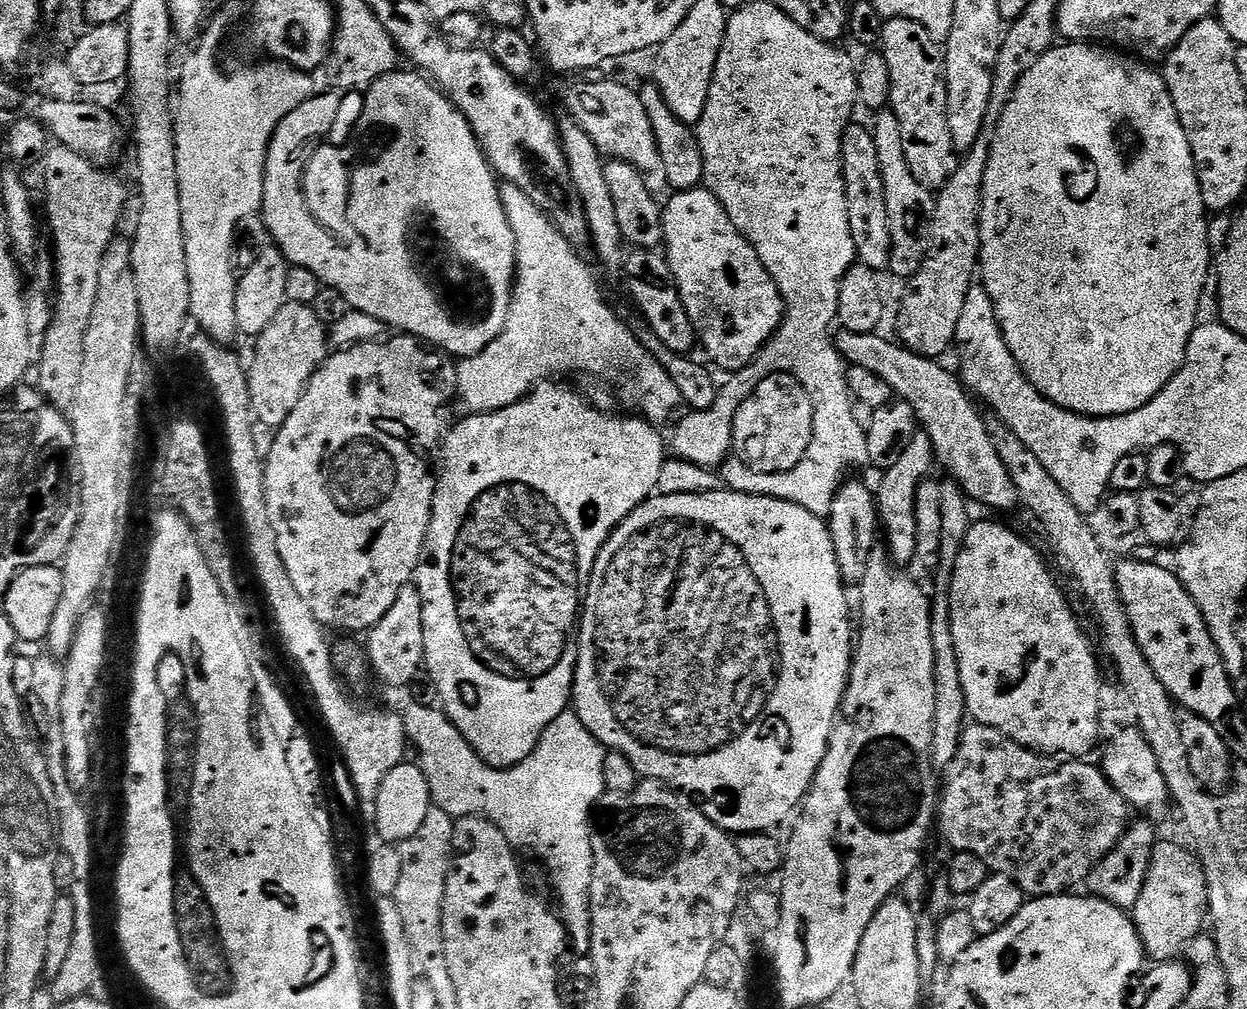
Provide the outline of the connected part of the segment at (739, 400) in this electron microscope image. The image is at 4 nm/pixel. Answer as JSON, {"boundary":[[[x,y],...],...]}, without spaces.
{"boundary":[[[784,366],[765,372],[748,393],[737,395],[728,416],[728,439],[737,461],[761,472],[785,472],[806,454],[812,437],[814,397],[795,371]]]}

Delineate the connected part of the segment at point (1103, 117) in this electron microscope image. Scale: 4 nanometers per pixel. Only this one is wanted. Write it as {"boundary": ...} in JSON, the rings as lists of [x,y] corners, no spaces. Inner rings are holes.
{"boundary":[[[1068,38],[1068,41],[1066,41],[1066,42],[1065,42],[1065,44],[1063,44],[1063,42],[1057,42],[1057,43],[1055,43],[1055,44],[1053,44],[1053,45],[1052,45],[1052,47],[1051,47],[1051,48],[1049,48],[1049,49],[1047,49],[1047,50],[1045,50],[1045,51],[1043,51],[1043,52],[1041,52],[1041,53],[1040,53],[1040,55],[1039,55],[1039,56],[1038,56],[1038,57],[1037,57],[1037,58],[1036,58],[1036,59],[1035,59],[1035,60],[1033,60],[1033,61],[1032,61],[1032,63],[1030,63],[1030,64],[1028,64],[1028,65],[1027,65],[1027,66],[1025,66],[1025,67],[1024,67],[1024,72],[1023,72],[1023,74],[1022,74],[1022,75],[1020,75],[1020,78],[1019,78],[1019,80],[1018,80],[1018,82],[1017,82],[1017,83],[1016,83],[1016,84],[1015,84],[1015,85],[1014,85],[1014,86],[1013,86],[1013,87],[1012,87],[1012,91],[1011,91],[1011,92],[1010,92],[1010,93],[1009,93],[1009,95],[1008,95],[1008,101],[1007,101],[1007,103],[1005,103],[1005,104],[1004,104],[1004,109],[1003,109],[1003,110],[1001,110],[1001,111],[1000,111],[1000,118],[999,118],[999,120],[998,120],[998,121],[997,121],[997,123],[996,123],[996,129],[995,129],[995,131],[993,131],[993,132],[992,132],[992,141],[991,141],[991,142],[990,142],[990,146],[989,146],[989,147],[988,147],[988,165],[987,165],[987,166],[986,166],[986,178],[985,178],[985,179],[984,179],[984,194],[983,194],[983,197],[982,197],[982,199],[981,199],[981,202],[980,202],[980,258],[979,258],[979,261],[978,261],[978,272],[979,272],[979,275],[980,275],[980,276],[981,276],[981,277],[982,277],[982,279],[983,279],[983,282],[984,282],[984,285],[986,285],[986,287],[987,287],[987,288],[988,288],[988,294],[989,294],[989,296],[990,296],[990,298],[991,298],[991,299],[992,299],[992,302],[993,302],[993,308],[994,308],[994,310],[995,310],[995,311],[996,311],[996,314],[997,314],[997,316],[998,316],[998,318],[999,318],[999,319],[1000,319],[1000,325],[1001,325],[1001,327],[1003,327],[1003,328],[1004,328],[1004,337],[1005,337],[1005,339],[1007,339],[1007,340],[1008,340],[1008,342],[1009,342],[1009,346],[1010,346],[1010,347],[1011,347],[1011,348],[1012,348],[1012,353],[1013,353],[1013,355],[1015,355],[1015,356],[1016,356],[1016,361],[1017,361],[1017,363],[1019,363],[1019,364],[1020,364],[1020,365],[1021,365],[1021,367],[1022,367],[1022,368],[1023,368],[1023,370],[1024,370],[1024,372],[1026,372],[1026,373],[1027,373],[1027,377],[1028,377],[1028,378],[1029,378],[1029,379],[1030,379],[1030,381],[1031,381],[1031,382],[1032,382],[1032,384],[1034,384],[1034,385],[1035,385],[1035,386],[1036,386],[1036,388],[1037,388],[1037,389],[1039,389],[1039,390],[1040,390],[1040,392],[1042,392],[1042,393],[1043,393],[1043,394],[1044,394],[1044,396],[1046,396],[1046,397],[1048,397],[1048,398],[1051,398],[1051,399],[1052,399],[1052,400],[1054,400],[1054,401],[1055,401],[1055,402],[1056,402],[1056,403],[1057,403],[1057,404],[1059,404],[1059,405],[1061,405],[1061,406],[1067,406],[1067,407],[1068,407],[1068,408],[1069,408],[1069,409],[1073,409],[1073,410],[1083,410],[1083,411],[1084,411],[1084,412],[1085,412],[1085,413],[1088,413],[1088,414],[1093,414],[1093,413],[1103,413],[1103,412],[1104,412],[1104,411],[1105,411],[1105,410],[1131,410],[1131,409],[1133,409],[1133,408],[1135,408],[1135,407],[1137,407],[1137,406],[1139,406],[1139,405],[1141,405],[1141,404],[1143,404],[1143,403],[1144,403],[1144,401],[1145,401],[1145,400],[1147,400],[1147,399],[1148,399],[1148,397],[1149,397],[1149,396],[1153,396],[1153,394],[1155,394],[1155,393],[1156,393],[1156,391],[1157,391],[1157,390],[1158,390],[1158,388],[1159,388],[1159,387],[1160,387],[1160,386],[1162,386],[1162,382],[1166,382],[1166,378],[1167,378],[1167,377],[1168,377],[1168,375],[1169,375],[1169,374],[1171,374],[1171,373],[1172,373],[1172,371],[1173,371],[1173,370],[1174,370],[1174,366],[1175,366],[1175,365],[1176,365],[1176,363],[1177,363],[1177,362],[1178,362],[1178,358],[1179,358],[1179,357],[1180,357],[1180,355],[1181,355],[1181,354],[1182,354],[1182,346],[1183,346],[1183,345],[1184,345],[1184,343],[1185,343],[1185,342],[1186,342],[1186,338],[1187,338],[1187,337],[1188,337],[1188,332],[1189,332],[1189,330],[1190,330],[1190,329],[1192,329],[1192,326],[1193,326],[1193,323],[1194,323],[1194,317],[1192,317],[1192,315],[1194,315],[1194,314],[1195,314],[1195,312],[1196,312],[1196,303],[1198,303],[1198,302],[1199,302],[1199,300],[1200,300],[1200,291],[1202,291],[1202,290],[1203,290],[1203,288],[1204,288],[1204,275],[1206,275],[1206,274],[1207,274],[1207,272],[1208,272],[1208,275],[1209,275],[1209,272],[1210,272],[1210,264],[1209,264],[1209,268],[1208,268],[1208,216],[1207,216],[1207,214],[1208,214],[1208,215],[1209,215],[1209,213],[1208,213],[1208,212],[1207,212],[1207,211],[1206,211],[1206,205],[1205,205],[1205,202],[1204,202],[1204,199],[1203,199],[1203,198],[1202,198],[1202,186],[1201,186],[1201,185],[1200,185],[1200,183],[1199,183],[1199,182],[1198,182],[1198,170],[1197,170],[1197,169],[1196,169],[1196,167],[1195,167],[1195,166],[1194,166],[1194,154],[1193,154],[1193,153],[1192,153],[1192,151],[1191,151],[1191,150],[1190,150],[1190,142],[1189,142],[1189,141],[1188,141],[1188,135],[1187,135],[1187,134],[1186,134],[1186,130],[1185,130],[1185,129],[1184,129],[1184,127],[1183,127],[1183,126],[1182,126],[1182,122],[1181,122],[1181,121],[1180,121],[1180,119],[1179,119],[1179,118],[1178,118],[1178,110],[1177,110],[1177,109],[1176,109],[1176,107],[1175,107],[1175,106],[1174,106],[1174,102],[1173,102],[1173,101],[1172,101],[1172,99],[1171,99],[1171,98],[1170,98],[1170,94],[1169,94],[1169,93],[1168,93],[1168,91],[1167,91],[1167,90],[1166,90],[1166,86],[1165,86],[1165,85],[1164,85],[1164,79],[1162,79],[1162,77],[1160,77],[1160,74],[1159,74],[1159,71],[1157,71],[1157,69],[1156,69],[1156,68],[1155,68],[1155,67],[1153,67],[1153,65],[1152,65],[1152,64],[1151,64],[1151,63],[1148,63],[1148,62],[1141,62],[1141,61],[1140,61],[1140,60],[1139,60],[1139,59],[1136,59],[1136,58],[1128,58],[1128,59],[1132,59],[1132,60],[1115,60],[1115,58],[1114,58],[1114,57],[1112,57],[1112,56],[1103,56],[1103,54],[1102,54],[1102,53],[1100,53],[1100,52],[1096,52],[1096,48],[1095,48],[1095,46],[1094,46],[1094,45],[1092,45],[1092,44],[1095,44],[1095,43],[1092,43],[1092,42],[1085,42],[1085,41],[1084,41],[1084,40],[1083,40],[1083,39],[1080,39],[1080,38]]]}

